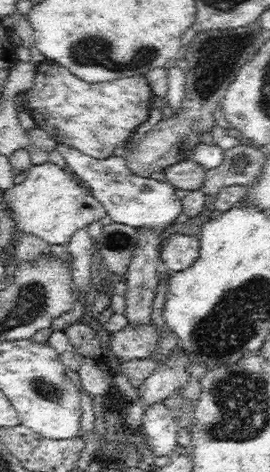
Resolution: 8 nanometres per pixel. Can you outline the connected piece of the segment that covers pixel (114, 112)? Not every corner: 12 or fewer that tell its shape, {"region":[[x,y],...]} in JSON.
{"region":[[45,59],[26,111],[104,159],[146,122],[145,76],[88,83]]}

